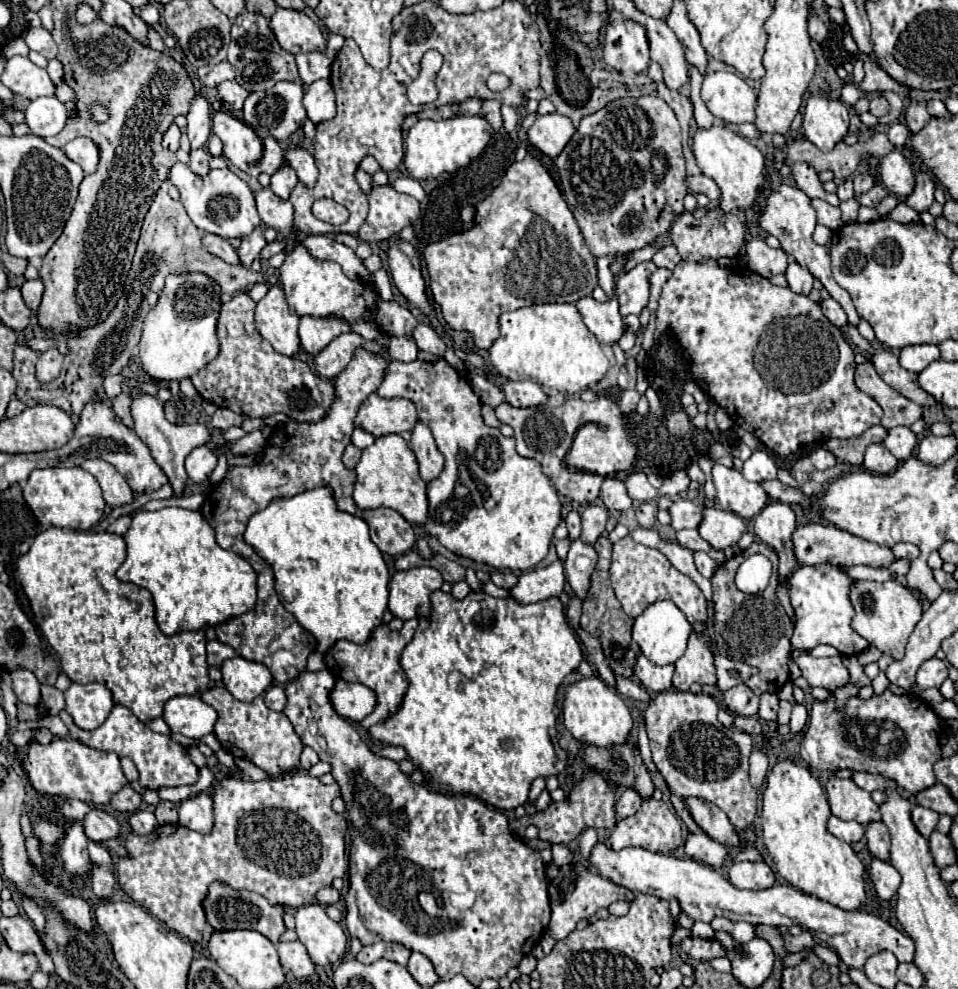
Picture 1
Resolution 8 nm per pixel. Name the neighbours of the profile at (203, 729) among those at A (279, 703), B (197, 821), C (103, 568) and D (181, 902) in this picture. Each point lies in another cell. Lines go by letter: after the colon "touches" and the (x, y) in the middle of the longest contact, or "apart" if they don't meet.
A: apart
B: apart
C: touches (177, 696)
D: touches (212, 708)

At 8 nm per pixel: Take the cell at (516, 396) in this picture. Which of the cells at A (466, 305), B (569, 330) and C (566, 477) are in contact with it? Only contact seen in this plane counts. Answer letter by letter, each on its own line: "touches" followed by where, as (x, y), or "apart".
A: apart
B: touches (528, 380)
C: touches (523, 407)

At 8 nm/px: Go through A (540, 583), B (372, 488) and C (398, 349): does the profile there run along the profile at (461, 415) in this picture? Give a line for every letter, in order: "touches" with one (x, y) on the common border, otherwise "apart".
A: touches (527, 570)
B: touches (428, 504)
C: touches (405, 361)

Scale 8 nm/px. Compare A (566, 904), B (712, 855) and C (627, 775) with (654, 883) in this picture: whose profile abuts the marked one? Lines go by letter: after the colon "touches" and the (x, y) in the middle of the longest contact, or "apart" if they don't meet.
A: touches (616, 883)
B: touches (700, 862)
C: apart

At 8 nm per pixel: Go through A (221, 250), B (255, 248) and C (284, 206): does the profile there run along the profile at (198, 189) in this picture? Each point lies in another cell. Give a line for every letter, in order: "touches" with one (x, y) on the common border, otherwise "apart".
A: touches (214, 234)
B: touches (252, 231)
C: touches (256, 209)

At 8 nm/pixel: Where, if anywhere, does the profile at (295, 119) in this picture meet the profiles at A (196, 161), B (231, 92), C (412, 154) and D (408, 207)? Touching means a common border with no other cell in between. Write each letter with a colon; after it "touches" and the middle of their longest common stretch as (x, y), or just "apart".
A: apart
B: touches (243, 102)
C: apart
D: apart

